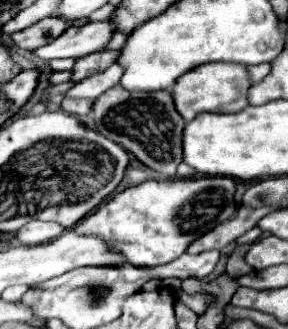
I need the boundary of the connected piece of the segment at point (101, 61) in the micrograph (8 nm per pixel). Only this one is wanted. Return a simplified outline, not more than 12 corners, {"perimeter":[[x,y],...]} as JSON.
{"perimeter":[[104,49],[80,57],[74,81],[82,81],[116,63],[120,51]]}

